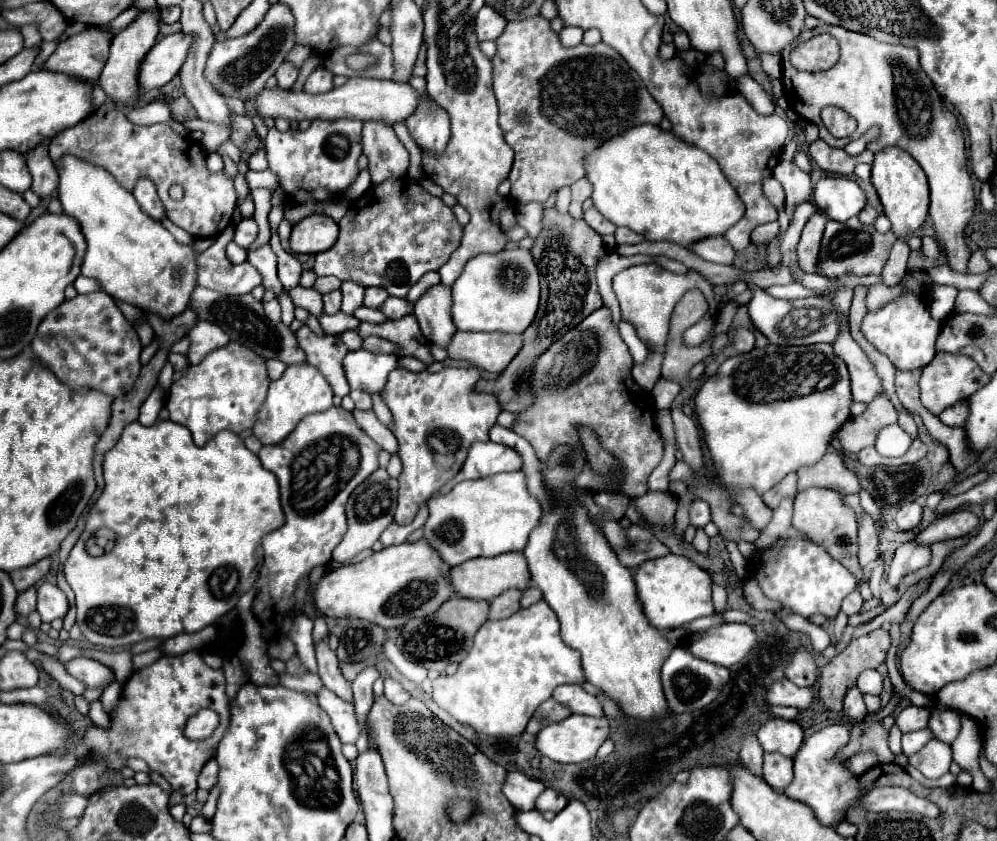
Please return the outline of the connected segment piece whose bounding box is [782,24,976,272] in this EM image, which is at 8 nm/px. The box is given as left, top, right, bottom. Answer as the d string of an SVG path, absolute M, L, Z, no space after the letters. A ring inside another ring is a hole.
M820 24L814 30L804 30L798 38L798 44L822 32L832 34L840 42L840 60L826 72L796 70L788 60L792 48L788 46L782 52L782 84L790 108L800 118L814 122L820 128L820 138L832 148L844 148L848 142L858 140L862 134L866 134L872 126L878 126L878 140L868 142L866 146L870 152L882 150L886 146L900 146L902 150L912 154L912 158L928 176L930 218L936 228L936 238L944 248L948 264L956 272L966 272L970 250L964 242L964 228L972 218L976 198L966 166L964 136L956 116L944 106L944 100L928 80L926 72L920 68L916 48L884 44L874 40L872 36L850 32L832 24ZM826 106L838 106L852 118L856 118L856 132L846 140L834 140L832 134L820 126L820 112Z

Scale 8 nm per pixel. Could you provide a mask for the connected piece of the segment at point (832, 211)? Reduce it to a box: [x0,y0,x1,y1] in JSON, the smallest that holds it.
[812,176,866,222]

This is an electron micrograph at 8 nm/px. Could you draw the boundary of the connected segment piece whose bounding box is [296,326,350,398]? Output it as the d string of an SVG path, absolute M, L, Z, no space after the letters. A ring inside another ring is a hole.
M302 326L296 332L296 338L300 348L306 352L306 360L324 374L334 394L340 398L348 396L350 386L346 382L344 364L342 364L344 356L348 354L348 348L340 340L340 336L318 336L308 326Z

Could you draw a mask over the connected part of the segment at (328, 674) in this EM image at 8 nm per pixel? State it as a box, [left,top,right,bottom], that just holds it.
[316,638,354,702]

